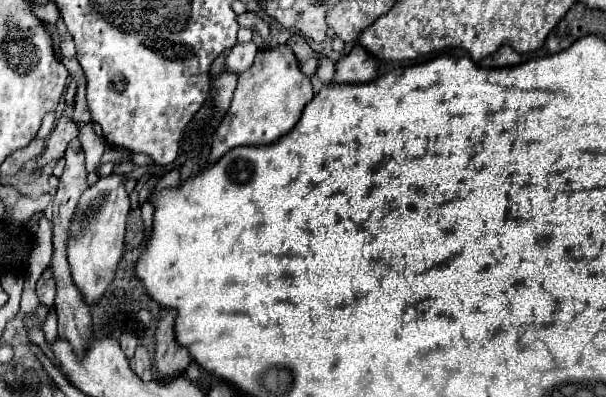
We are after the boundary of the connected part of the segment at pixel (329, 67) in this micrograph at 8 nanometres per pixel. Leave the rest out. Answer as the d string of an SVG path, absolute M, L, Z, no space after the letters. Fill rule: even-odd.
M321 53L319 55L319 71L317 71L317 77L323 83L331 83L333 81L333 75L335 75L335 63Z

